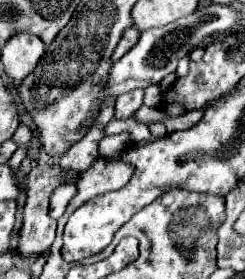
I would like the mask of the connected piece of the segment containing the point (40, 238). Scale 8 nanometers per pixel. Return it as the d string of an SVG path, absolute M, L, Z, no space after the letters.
M36 164L30 174L26 176L26 206L24 206L24 226L20 230L20 242L18 242L18 252L22 252L22 256L40 256L42 252L46 252L46 244L52 244L54 238L54 228L56 222L52 218L48 218L46 210L48 210L48 200L52 196L52 192L56 190L56 186L60 186L60 182L64 180L74 180L76 182L76 174L72 172L64 172L60 166L50 166L50 164Z

